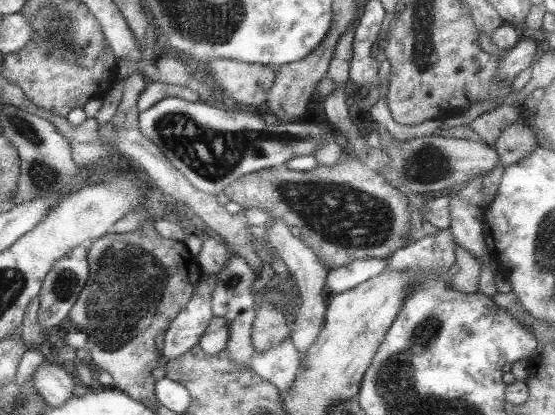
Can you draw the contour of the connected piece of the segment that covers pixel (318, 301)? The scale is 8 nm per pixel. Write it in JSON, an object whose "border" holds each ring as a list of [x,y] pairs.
{"border":[[[261,206],[245,208],[242,215],[246,217],[246,221],[248,221],[250,227],[265,227],[264,224],[272,220],[272,226],[270,228],[265,227],[267,243],[284,262],[284,267],[286,267],[286,271],[289,273],[290,282],[294,285],[293,289],[297,305],[293,315],[293,324],[289,330],[289,338],[292,345],[298,350],[301,363],[303,353],[306,351],[306,348],[311,346],[311,343],[315,342],[315,337],[318,335],[324,321],[323,315],[328,299],[328,295],[325,293],[327,269],[320,263],[320,260],[309,247],[306,247],[297,237],[290,234],[287,225],[282,224],[280,220],[270,218]]]}

